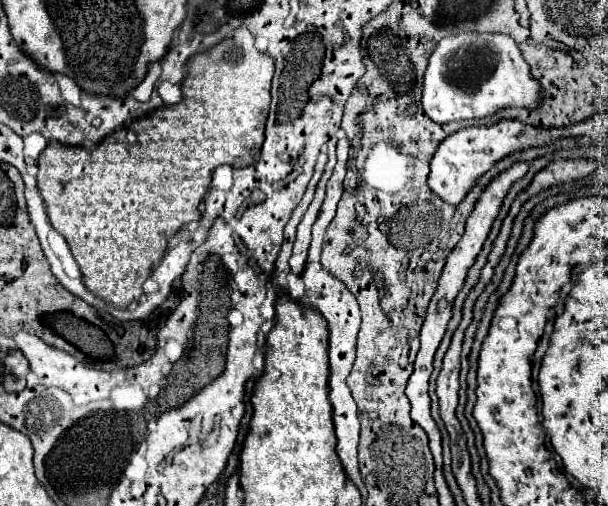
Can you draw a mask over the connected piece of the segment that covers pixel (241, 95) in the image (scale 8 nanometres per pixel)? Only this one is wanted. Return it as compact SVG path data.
M238 27L232 39L224 39L188 61L188 75L182 83L184 97L178 105L160 107L128 123L108 135L92 151L48 143L38 159L38 189L52 227L70 245L82 269L82 281L96 297L116 307L128 307L138 301L144 295L142 283L152 273L152 267L162 261L174 233L180 231L182 225L202 217L198 205L208 193L214 169L220 165L240 169L258 161L270 111L272 75L274 59L254 47L254 37L246 27Z

